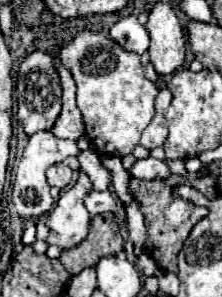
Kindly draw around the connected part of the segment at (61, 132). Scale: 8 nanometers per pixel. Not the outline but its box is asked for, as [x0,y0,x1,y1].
[50,58,84,140]

